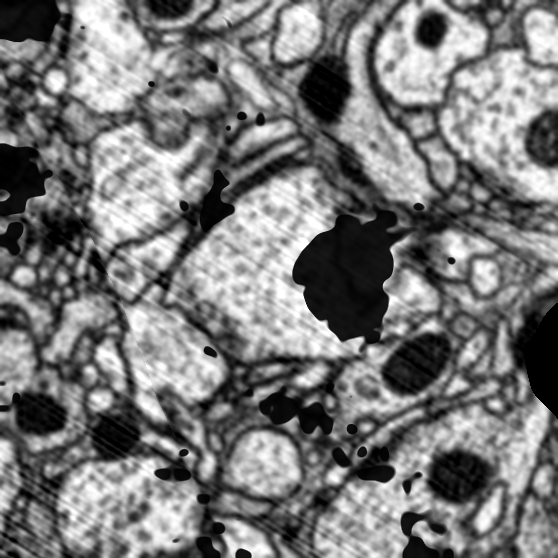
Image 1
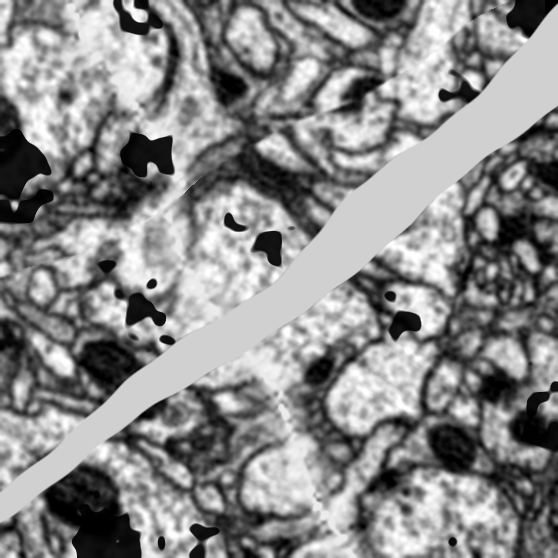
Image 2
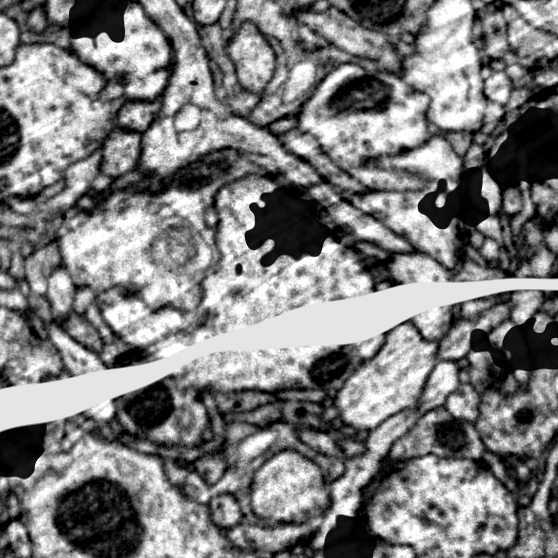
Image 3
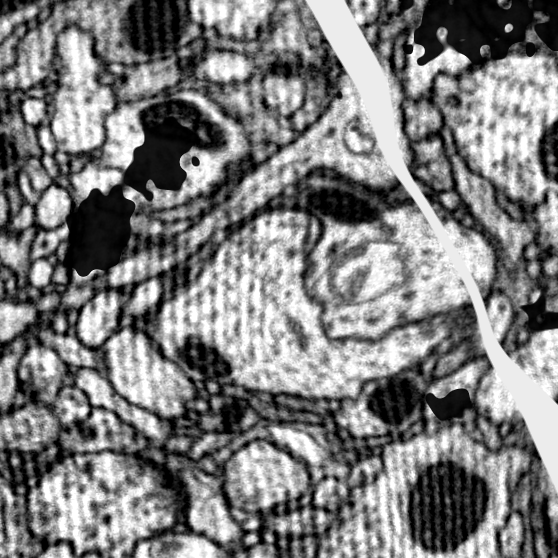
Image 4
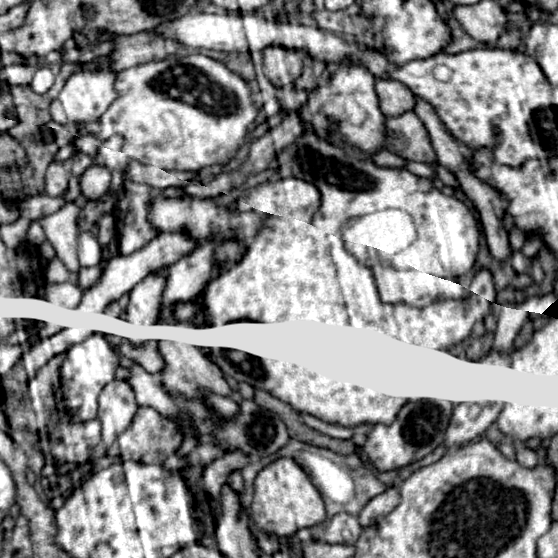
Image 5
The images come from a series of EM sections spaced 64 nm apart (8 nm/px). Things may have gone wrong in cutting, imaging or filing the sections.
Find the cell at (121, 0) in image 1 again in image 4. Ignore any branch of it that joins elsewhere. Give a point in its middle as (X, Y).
(82, 104)

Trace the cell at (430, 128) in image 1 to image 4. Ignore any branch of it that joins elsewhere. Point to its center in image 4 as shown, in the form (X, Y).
(421, 119)

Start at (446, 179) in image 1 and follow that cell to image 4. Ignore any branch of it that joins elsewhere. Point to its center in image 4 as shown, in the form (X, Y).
(430, 163)

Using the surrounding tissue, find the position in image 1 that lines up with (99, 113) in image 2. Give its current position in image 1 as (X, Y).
(445, 129)

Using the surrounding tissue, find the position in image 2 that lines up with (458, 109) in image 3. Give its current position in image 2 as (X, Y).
(434, 109)

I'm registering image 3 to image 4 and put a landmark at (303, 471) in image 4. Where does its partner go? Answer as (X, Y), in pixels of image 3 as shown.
(252, 484)

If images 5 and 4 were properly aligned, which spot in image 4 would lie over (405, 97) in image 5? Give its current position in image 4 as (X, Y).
(428, 115)

